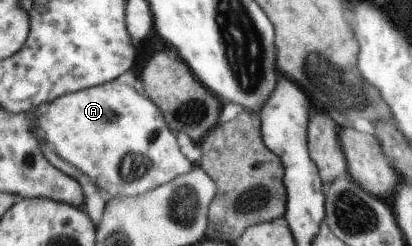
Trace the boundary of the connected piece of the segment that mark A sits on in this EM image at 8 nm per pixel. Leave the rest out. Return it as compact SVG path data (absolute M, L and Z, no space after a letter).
M112 81L58 97L48 103L38 125L58 156L90 177L107 197L144 195L190 171L156 105L126 83Z

